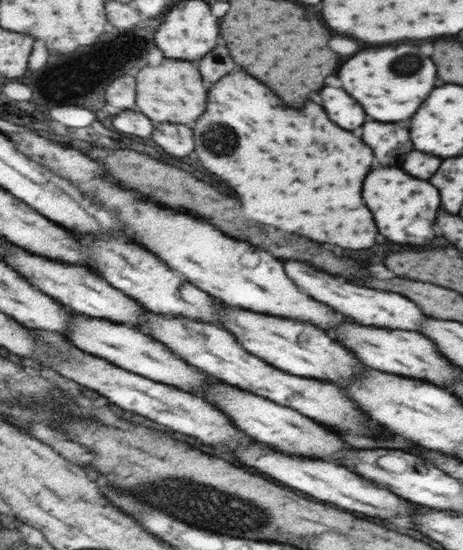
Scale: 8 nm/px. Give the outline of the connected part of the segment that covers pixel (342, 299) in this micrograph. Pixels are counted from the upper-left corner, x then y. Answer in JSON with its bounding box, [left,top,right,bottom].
[286,262,430,330]

